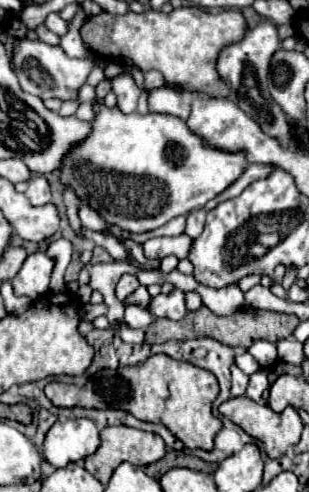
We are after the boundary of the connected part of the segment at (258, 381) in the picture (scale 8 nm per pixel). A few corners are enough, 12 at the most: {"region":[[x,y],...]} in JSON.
{"region":[[264,369],[250,375],[246,397],[260,401],[268,391],[268,375]]}

